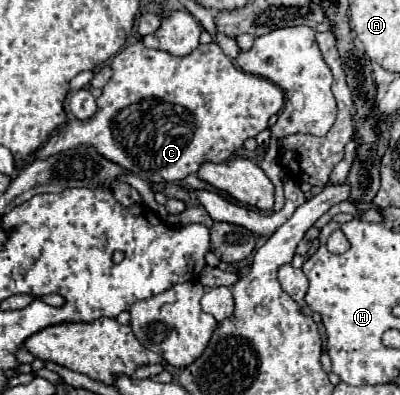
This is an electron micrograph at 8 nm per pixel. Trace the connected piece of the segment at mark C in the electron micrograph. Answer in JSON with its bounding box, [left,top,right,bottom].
[34,41,284,181]

